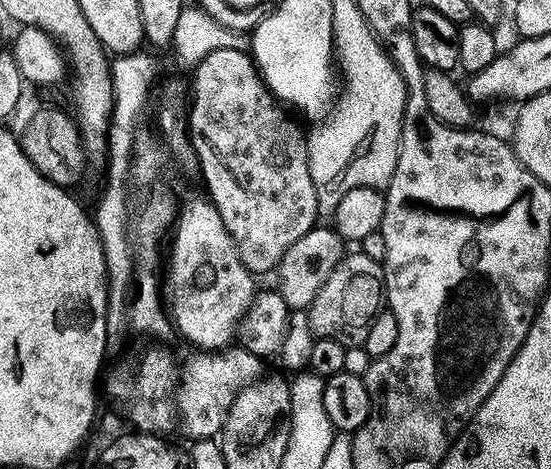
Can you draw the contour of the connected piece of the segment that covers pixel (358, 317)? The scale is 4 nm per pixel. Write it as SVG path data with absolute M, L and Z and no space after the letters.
M359 251L347 252L341 263L328 275L328 279L316 295L316 299L310 304L308 320L310 330L315 338L323 341L335 341L345 347L346 350L357 345L365 346L368 339L368 327L372 327L372 319L384 305L384 269L377 260Z

